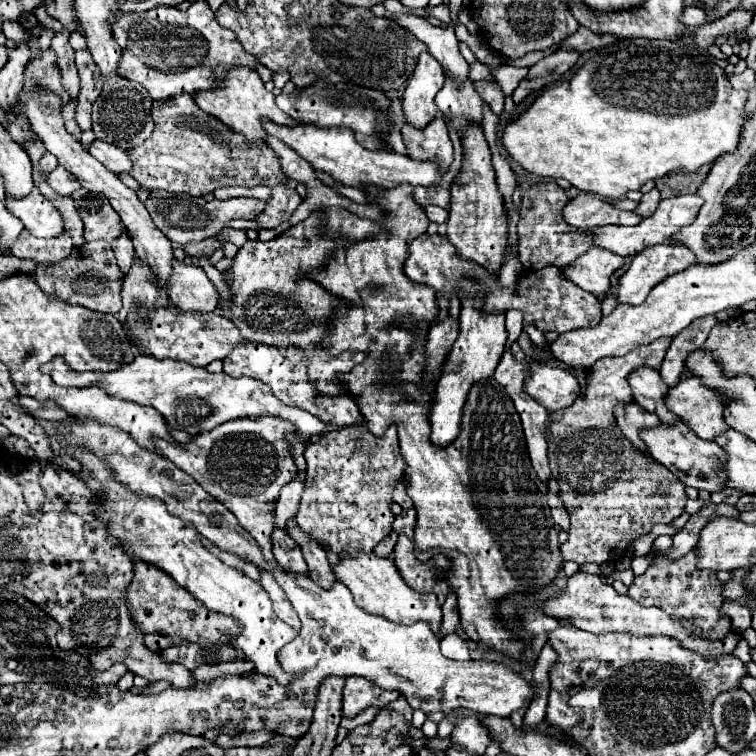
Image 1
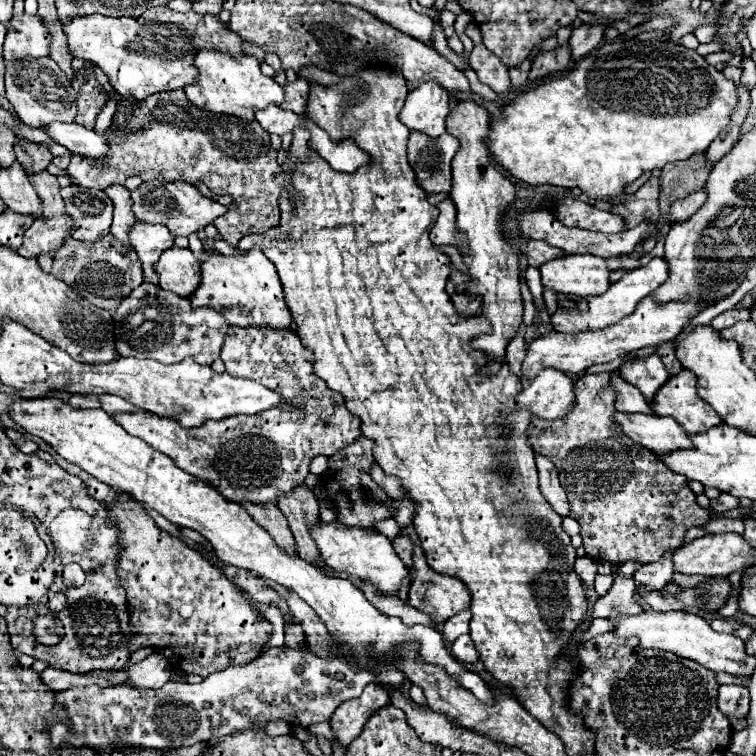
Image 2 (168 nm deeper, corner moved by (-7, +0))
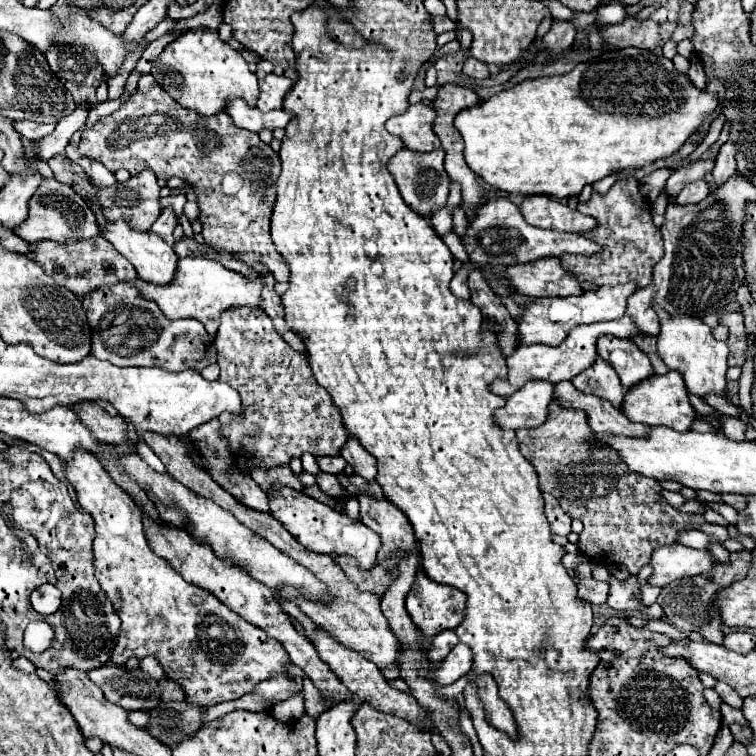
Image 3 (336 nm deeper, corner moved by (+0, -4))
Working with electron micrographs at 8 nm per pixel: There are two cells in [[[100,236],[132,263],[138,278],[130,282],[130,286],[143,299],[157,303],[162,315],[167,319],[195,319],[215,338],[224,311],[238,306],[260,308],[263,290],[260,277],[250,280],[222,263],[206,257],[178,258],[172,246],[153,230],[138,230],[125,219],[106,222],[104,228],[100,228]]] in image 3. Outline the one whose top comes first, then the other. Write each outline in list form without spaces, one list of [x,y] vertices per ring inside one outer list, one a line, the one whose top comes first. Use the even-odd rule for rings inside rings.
[[[117,219],[108,221],[100,228],[100,236],[109,241],[113,248],[132,263],[138,278],[156,285],[165,285],[173,281],[177,268],[178,255],[161,236],[153,230],[138,230],[128,223],[128,220]]]
[[[200,256],[178,258],[171,283],[156,285],[144,279],[135,278],[129,284],[143,299],[157,303],[162,315],[165,315],[167,319],[195,319],[202,323],[209,335],[214,338],[218,333],[220,318],[224,311],[238,306],[260,308],[263,290],[262,278],[250,280],[225,267],[222,263]]]

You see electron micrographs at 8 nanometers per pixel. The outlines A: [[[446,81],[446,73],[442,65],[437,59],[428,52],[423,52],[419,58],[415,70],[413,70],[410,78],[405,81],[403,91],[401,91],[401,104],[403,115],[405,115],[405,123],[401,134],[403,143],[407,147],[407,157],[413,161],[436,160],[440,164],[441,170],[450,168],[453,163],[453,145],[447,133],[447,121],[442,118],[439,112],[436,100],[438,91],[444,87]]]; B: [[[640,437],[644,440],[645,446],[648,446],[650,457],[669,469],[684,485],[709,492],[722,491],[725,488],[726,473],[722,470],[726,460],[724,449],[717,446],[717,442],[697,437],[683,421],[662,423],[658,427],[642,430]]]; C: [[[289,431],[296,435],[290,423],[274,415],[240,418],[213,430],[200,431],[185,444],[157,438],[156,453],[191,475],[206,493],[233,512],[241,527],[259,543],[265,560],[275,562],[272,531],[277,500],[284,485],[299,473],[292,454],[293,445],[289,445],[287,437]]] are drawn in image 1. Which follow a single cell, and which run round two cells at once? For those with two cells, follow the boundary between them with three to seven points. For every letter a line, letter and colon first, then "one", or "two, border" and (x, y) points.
A: two, border (441, 116), (435, 117), (422, 128), (417, 128), (405, 122)
B: one
C: one

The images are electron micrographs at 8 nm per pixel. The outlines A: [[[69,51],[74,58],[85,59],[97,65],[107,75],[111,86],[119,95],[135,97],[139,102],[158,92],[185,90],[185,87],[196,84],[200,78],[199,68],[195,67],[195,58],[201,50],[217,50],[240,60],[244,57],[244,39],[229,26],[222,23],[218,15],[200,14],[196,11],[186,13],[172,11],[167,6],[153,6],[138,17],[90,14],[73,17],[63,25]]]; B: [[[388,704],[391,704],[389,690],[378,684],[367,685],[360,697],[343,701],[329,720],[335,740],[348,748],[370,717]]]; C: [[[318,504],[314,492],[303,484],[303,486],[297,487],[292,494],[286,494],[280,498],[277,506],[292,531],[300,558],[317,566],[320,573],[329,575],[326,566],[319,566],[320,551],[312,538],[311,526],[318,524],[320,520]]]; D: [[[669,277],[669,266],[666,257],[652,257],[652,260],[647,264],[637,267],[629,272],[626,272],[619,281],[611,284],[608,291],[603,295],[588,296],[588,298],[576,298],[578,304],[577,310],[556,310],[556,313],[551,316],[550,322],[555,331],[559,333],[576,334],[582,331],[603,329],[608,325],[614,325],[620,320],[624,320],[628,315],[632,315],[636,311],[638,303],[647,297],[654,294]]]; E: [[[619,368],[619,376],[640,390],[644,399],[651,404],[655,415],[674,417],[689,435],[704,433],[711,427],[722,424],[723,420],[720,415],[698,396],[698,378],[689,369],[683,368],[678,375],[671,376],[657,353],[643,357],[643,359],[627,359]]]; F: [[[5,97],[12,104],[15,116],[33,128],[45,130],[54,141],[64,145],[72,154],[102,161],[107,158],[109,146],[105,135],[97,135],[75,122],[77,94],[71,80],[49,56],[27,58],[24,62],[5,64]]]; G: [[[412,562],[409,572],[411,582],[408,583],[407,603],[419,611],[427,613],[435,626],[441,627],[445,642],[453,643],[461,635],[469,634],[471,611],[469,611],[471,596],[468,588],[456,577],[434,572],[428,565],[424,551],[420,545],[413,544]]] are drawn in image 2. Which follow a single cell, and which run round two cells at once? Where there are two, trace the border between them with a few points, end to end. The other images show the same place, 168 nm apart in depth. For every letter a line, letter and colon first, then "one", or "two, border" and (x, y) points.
A: one
B: one
C: one
D: one
E: two, border (671, 376), (656, 391), (652, 403)
F: two, border (74, 122), (54, 121), (44, 129)
G: two, border (468, 609), (464, 608), (452, 615), (441, 627)

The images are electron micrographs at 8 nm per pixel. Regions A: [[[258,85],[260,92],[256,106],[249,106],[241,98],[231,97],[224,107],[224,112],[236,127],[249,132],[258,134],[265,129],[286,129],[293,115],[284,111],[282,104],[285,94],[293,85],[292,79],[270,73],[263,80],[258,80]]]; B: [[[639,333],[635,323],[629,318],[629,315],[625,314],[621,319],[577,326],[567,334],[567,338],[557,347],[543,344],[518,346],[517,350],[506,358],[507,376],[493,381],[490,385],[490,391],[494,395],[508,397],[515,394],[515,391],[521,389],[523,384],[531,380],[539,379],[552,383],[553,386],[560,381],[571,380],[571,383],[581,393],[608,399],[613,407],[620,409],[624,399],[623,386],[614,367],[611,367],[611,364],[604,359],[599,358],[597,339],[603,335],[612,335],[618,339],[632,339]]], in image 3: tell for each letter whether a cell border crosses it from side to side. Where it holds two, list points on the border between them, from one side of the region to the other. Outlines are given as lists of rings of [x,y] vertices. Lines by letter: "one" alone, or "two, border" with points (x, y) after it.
A: two, border (255, 106), (263, 111), (281, 108)
B: two, border (598, 358), (585, 368), (572, 380)

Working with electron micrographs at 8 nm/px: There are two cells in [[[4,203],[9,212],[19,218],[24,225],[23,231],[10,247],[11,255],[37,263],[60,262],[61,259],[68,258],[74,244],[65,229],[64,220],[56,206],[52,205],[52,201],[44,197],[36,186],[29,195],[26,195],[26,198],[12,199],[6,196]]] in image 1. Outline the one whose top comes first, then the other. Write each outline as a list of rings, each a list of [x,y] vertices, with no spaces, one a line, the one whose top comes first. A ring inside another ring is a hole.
[[[34,186],[26,198],[12,199],[6,196],[4,201],[9,212],[23,222],[26,231],[37,238],[57,238],[64,232],[64,220],[56,206],[52,205]]]
[[[23,228],[16,242],[10,247],[10,254],[18,259],[31,260],[37,263],[60,262],[68,258],[74,246],[67,230],[57,238],[37,238]]]

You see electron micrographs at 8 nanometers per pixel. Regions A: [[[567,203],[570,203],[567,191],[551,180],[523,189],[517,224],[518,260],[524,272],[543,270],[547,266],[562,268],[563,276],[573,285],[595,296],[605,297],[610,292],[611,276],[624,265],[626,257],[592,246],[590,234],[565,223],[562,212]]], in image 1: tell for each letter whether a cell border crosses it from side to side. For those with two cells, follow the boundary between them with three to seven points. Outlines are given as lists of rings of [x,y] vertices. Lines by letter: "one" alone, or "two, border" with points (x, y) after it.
A: two, border (591, 246), (576, 258), (562, 268)

